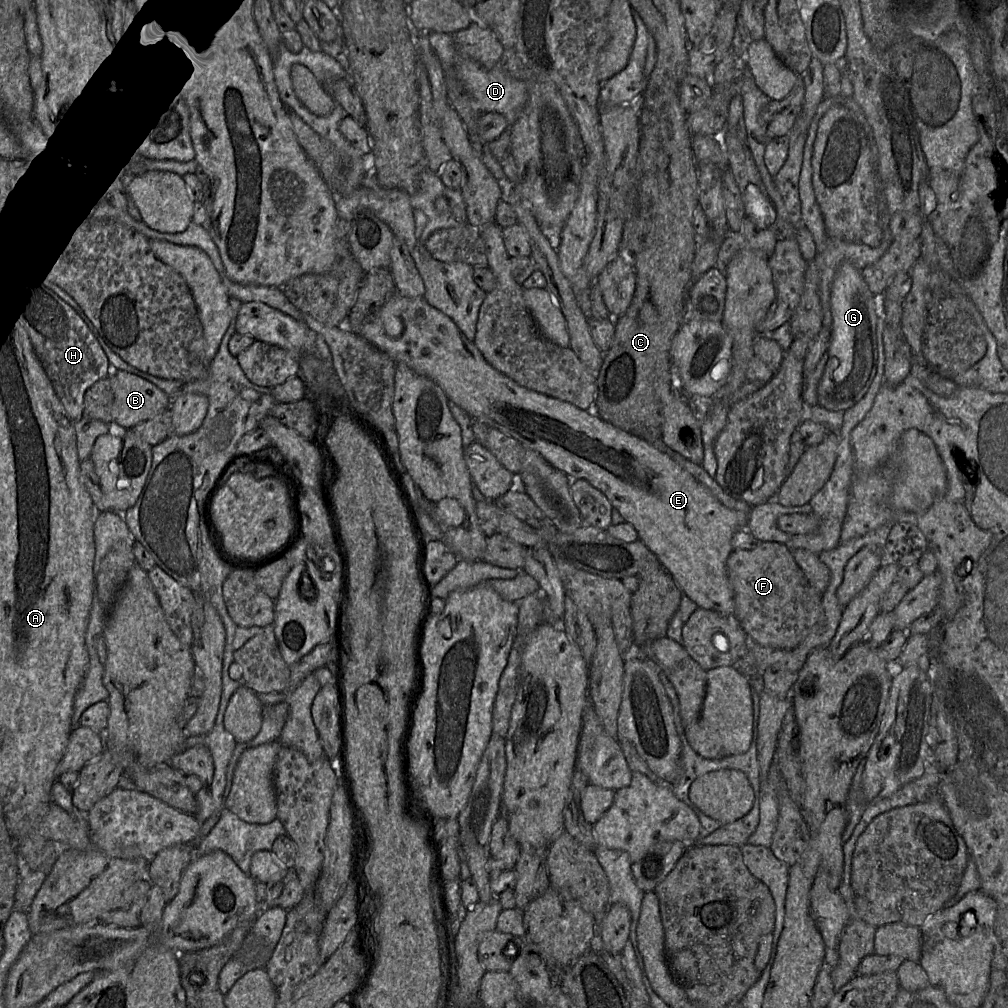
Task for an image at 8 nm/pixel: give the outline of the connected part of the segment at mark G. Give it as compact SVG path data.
M849 262L840 265L831 288L832 326L828 361L817 386L817 404L845 411L869 389L878 363L877 326L881 325L879 298L869 289L862 271Z

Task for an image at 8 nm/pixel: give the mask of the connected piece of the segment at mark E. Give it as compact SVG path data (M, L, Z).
M394 293L379 309L374 318L365 324L360 333L369 343L385 352L396 363L403 363L418 375L424 376L435 382L446 394L449 400L461 407L472 419L481 421L486 425L496 428L505 435L519 441L525 449L532 449L538 452L550 465L565 473L571 479L585 479L595 488L599 489L609 499L613 507L623 516L625 522L630 523L637 531L640 541L642 541L658 558L663 567L672 575L675 582L681 589L682 595L688 596L698 608L715 610L723 614L734 614L734 593L730 585L726 560L733 551L731 544L734 534L746 529L749 514L732 510L721 504L718 499L690 473L680 467L666 453L663 453L645 439L638 437L630 432L601 419L593 411L586 411L577 406L528 389L516 383L514 380L504 375L492 367L483 357L473 341L470 341L456 326L456 324L440 310L431 306L423 297L405 297Z

